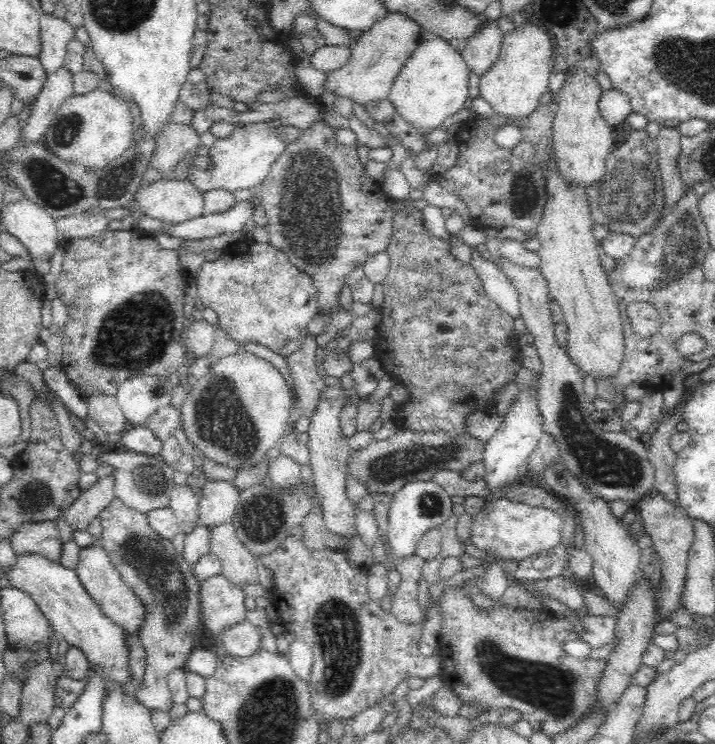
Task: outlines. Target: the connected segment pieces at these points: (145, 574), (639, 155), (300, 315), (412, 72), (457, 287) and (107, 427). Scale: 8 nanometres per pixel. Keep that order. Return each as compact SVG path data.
M115 496L98 518L102 526L101 546L122 581L143 604L145 612L136 637L146 652L147 666L136 698L150 712L152 708L170 709L173 702L168 675L173 670L186 667L189 655L197 647L194 636L198 628L203 627L200 584L191 565L176 553L172 542L158 537L148 525L147 514L131 508Z
M644 129L631 130L626 140L608 155L605 168L604 179L586 188L592 220L604 225L609 231L628 234L637 240L651 228L663 212L663 181L659 168L659 152L655 141L648 137Z
M247 239L234 242L213 261L204 261L195 272L193 282L204 306L218 313L217 328L240 345L262 344L283 357L298 350L307 339L307 326L317 316L317 290L308 274L292 266L287 256L272 243Z
M442 38L421 42L402 66L389 92L388 101L396 112L417 129L429 131L440 128L446 119L464 107L469 96L470 69L455 48Z
M421 211L415 213L396 213L393 218L393 235L386 251L390 253L390 270L381 282L383 284L384 302L380 306L379 329L375 339L375 356L380 359L383 369L398 383L401 383L408 391L409 397L405 403L397 406L393 422L399 430L413 430L414 432L440 432L443 430L448 436L456 438L460 433L468 433L466 420L474 412L492 412L496 396L518 378L518 372L523 367L518 352L520 351L519 341L512 337L514 330L514 317L507 314L498 304L486 293L480 275L472 267L471 261L463 262L450 253L449 244L445 239L434 236L424 226Z
M92 396L88 400L87 416L106 434L118 434L129 426L114 396Z

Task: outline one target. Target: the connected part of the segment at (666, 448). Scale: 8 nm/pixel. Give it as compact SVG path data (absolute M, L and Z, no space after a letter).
M667 413L667 417L651 435L651 445L647 450L655 470L654 491L662 493L670 501L676 501L678 493L674 475L677 454L670 446L669 437L676 433L675 428L680 421L682 420L678 416Z

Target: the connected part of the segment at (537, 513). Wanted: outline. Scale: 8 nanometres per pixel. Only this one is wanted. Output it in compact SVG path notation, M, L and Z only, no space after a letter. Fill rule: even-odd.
M506 497L498 498L496 503L488 505L474 518L470 539L478 549L495 551L500 560L520 560L530 554L550 550L561 543L564 516L556 509L529 506L529 503L510 501Z

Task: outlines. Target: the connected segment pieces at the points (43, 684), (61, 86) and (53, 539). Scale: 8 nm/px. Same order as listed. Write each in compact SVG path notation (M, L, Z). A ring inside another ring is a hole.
M48 660L42 664L34 667L30 673L27 674L27 679L22 682L22 688L19 698L19 716L17 720L24 724L30 725L36 722L45 722L54 708L54 685L56 678L64 674L61 671L57 661L51 664Z
M64 67L58 73L46 78L40 94L36 96L30 117L21 128L20 138L23 142L29 142L29 144L42 142L40 136L47 131L57 110L70 96L74 95L72 80L73 76Z
M42 520L32 524L20 524L10 538L16 554L38 554L53 562L60 562L62 540L55 522Z

